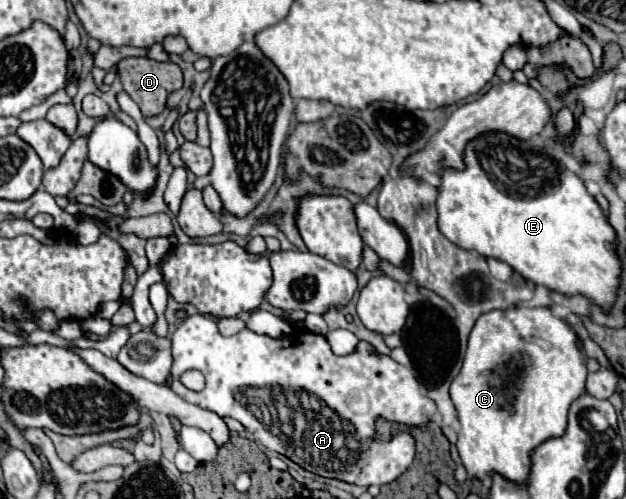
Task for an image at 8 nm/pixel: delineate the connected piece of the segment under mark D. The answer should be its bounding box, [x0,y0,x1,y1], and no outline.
[117,58,183,116]

